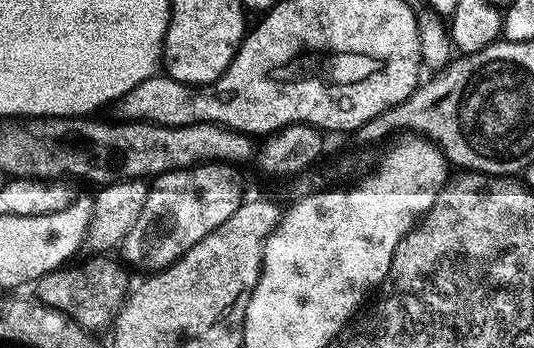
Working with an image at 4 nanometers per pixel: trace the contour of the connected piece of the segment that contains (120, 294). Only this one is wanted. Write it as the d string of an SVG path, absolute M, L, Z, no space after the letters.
M94 254L83 264L52 270L33 285L33 295L38 303L60 310L68 319L81 325L107 325L118 315L132 288L132 280L126 277L127 269L112 257L110 254Z

